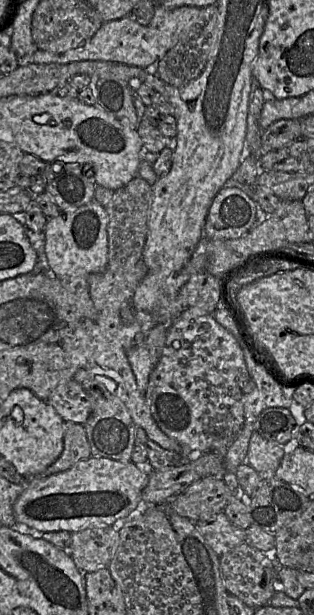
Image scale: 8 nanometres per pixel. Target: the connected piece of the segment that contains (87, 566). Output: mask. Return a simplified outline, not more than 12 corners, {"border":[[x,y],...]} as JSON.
{"border":[[117,526],[71,533],[69,555],[83,573],[110,565]]}

